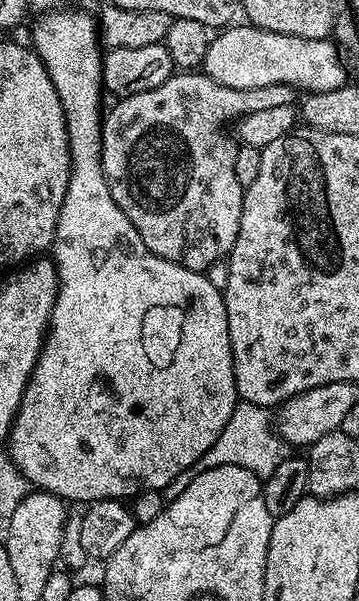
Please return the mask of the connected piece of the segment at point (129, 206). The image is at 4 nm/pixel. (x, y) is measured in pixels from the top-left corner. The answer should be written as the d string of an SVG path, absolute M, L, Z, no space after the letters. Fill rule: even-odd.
M176 71L162 87L121 97L112 110L105 112L102 127L104 178L114 203L118 203L126 219L134 223L138 235L142 235L142 243L146 243L151 253L199 273L207 271L215 261L227 258L238 239L245 186L240 185L234 175L237 142L224 134L224 128L254 111L291 105L297 97L297 90L291 85L235 89L222 87L222 83L210 79L203 71Z

